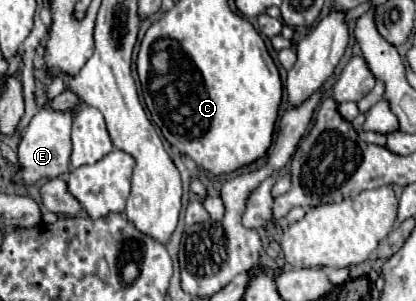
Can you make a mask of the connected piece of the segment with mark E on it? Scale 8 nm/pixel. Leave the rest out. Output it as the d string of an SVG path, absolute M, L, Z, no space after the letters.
M54 77L54 81L48 87L46 103L40 107L40 111L32 117L28 131L22 137L22 143L18 147L18 161L20 171L16 175L16 181L24 185L34 185L40 177L68 177L70 171L70 127L74 119L74 111L56 111L52 109L52 99L60 93L64 93L66 85L62 77Z

